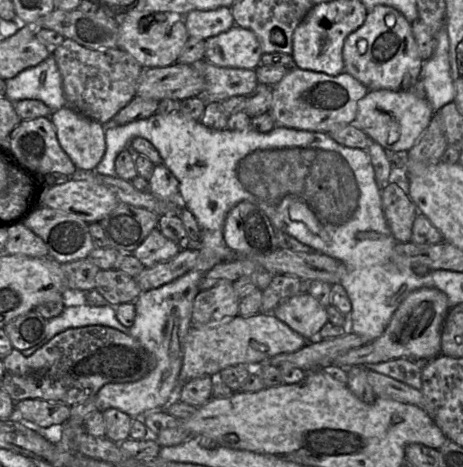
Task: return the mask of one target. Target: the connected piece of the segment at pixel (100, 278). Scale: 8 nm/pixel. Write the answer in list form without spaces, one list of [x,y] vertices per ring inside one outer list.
[[[100,269],[95,278],[94,289],[113,307],[134,302],[143,292],[134,278],[116,269]]]

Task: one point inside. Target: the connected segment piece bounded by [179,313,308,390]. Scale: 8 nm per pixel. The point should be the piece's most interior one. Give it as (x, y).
(242, 340)

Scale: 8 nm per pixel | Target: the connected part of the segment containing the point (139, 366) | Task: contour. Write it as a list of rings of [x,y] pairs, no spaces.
[[[90,325],[78,328],[68,328],[49,340],[44,346],[30,356],[24,356],[21,351],[13,348],[7,355],[2,357],[4,376],[2,389],[8,393],[15,403],[26,399],[42,399],[50,402],[64,403],[69,406],[83,403],[93,398],[99,389],[107,383],[134,382],[145,377],[156,365],[156,360],[135,338],[108,326]]]

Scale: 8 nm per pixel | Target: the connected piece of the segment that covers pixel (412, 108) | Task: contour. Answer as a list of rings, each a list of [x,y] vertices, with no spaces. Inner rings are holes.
[[[369,90],[358,101],[357,115],[353,123],[385,150],[408,151],[424,133],[435,111],[426,98],[419,98],[410,90]]]

